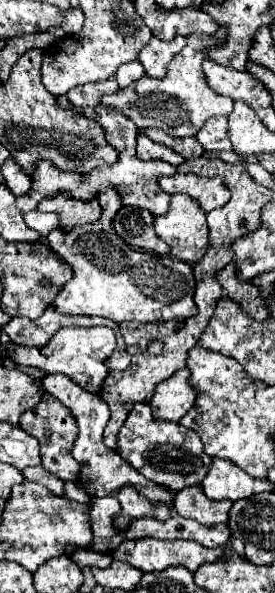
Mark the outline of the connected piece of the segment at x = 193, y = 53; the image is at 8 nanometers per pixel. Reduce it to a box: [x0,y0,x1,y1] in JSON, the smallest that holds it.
[101,29,233,139]

